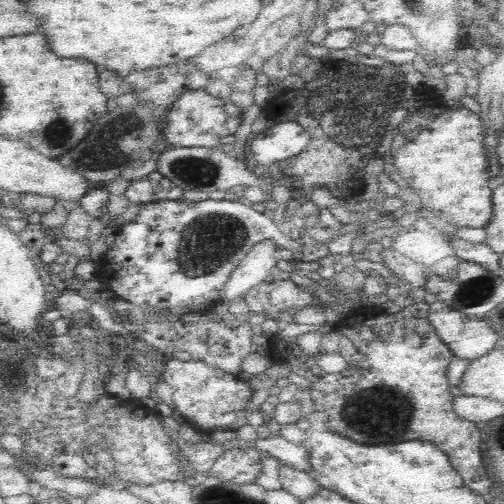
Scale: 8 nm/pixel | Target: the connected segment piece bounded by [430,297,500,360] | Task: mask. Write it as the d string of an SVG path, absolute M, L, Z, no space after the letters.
M438 297L433 300L432 326L454 352L454 357L476 360L496 348L500 333L492 327L488 315L470 316L453 309Z

